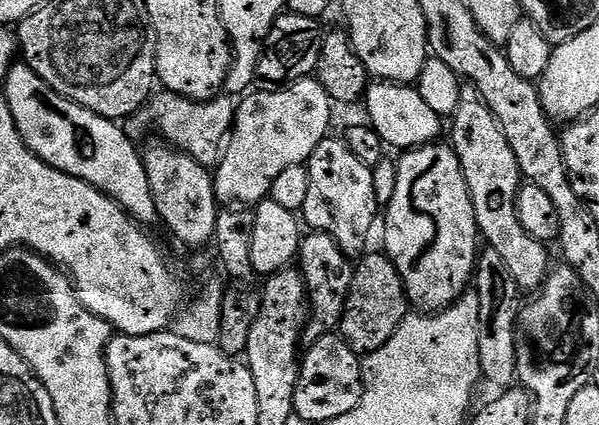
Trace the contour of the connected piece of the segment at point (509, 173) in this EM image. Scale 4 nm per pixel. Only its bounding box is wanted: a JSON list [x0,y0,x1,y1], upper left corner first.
[449,84,553,291]

